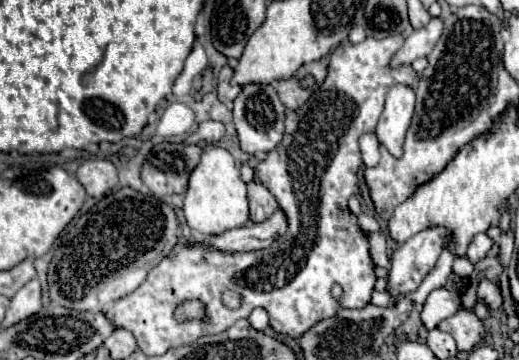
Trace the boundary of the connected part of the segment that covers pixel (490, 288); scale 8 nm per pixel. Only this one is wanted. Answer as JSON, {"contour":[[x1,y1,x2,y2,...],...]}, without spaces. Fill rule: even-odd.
{"contour":[[481,279,477,283,477,303,485,303,491,311,497,311,503,305,499,283,493,279]]}

